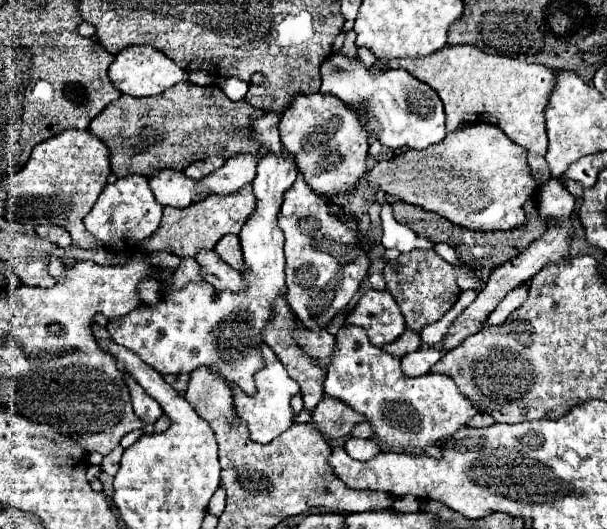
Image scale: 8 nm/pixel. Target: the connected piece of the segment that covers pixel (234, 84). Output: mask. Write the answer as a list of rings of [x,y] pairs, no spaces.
[[[220,78],[218,80],[220,88],[224,90],[224,94],[230,98],[230,100],[240,100],[246,96],[246,86],[248,82],[240,80],[240,78]]]

